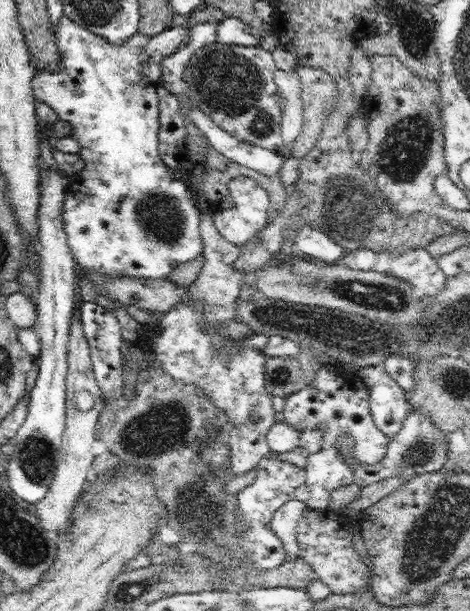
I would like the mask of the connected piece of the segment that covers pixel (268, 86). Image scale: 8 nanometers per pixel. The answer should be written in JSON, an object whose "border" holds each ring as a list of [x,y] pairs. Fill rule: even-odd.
{"border":[[[215,41],[193,54],[185,66],[187,98],[228,134],[254,146],[283,152],[283,102],[273,79],[276,69],[271,51],[262,49],[259,44],[244,46]]]}

